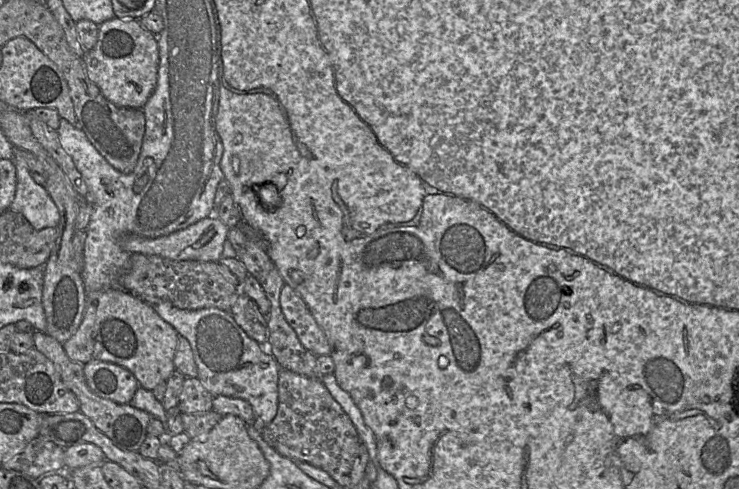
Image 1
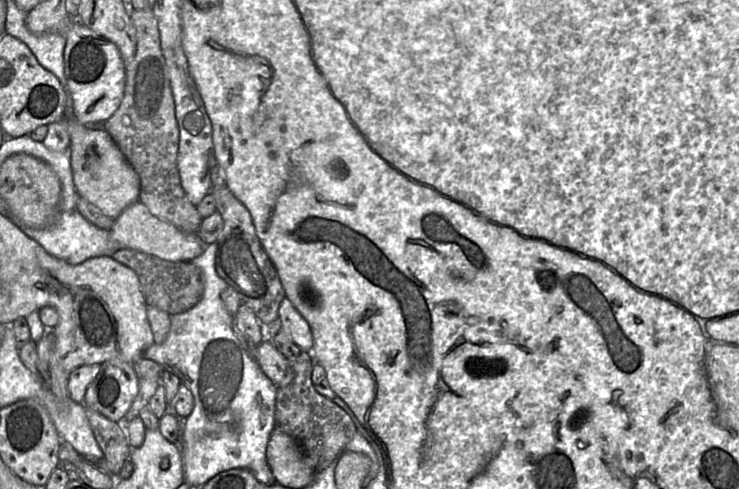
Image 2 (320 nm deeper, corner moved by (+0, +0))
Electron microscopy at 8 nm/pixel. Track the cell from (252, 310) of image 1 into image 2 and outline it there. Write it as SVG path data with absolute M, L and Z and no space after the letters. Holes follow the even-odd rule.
M269 339L257 346L256 361L277 387L285 387L293 381L294 372L291 366Z

